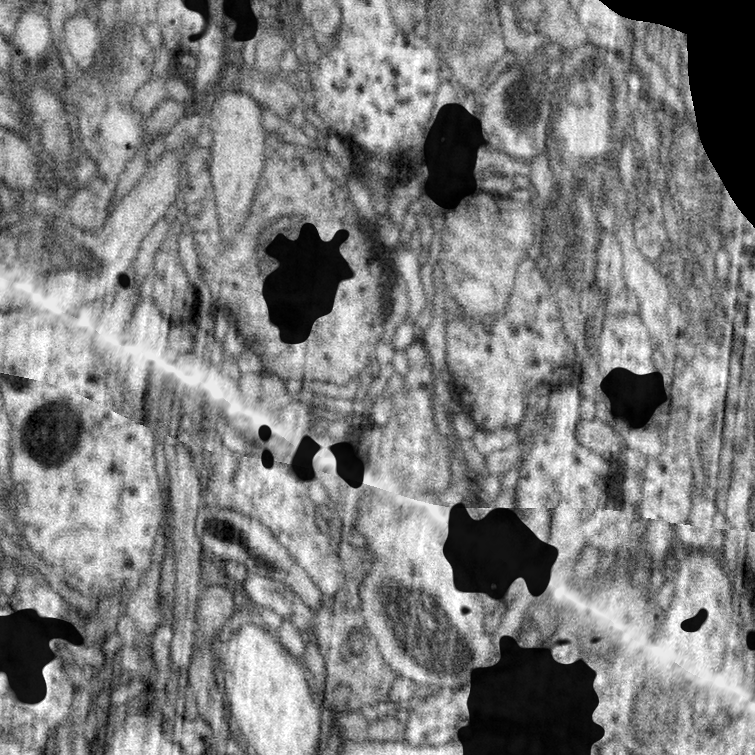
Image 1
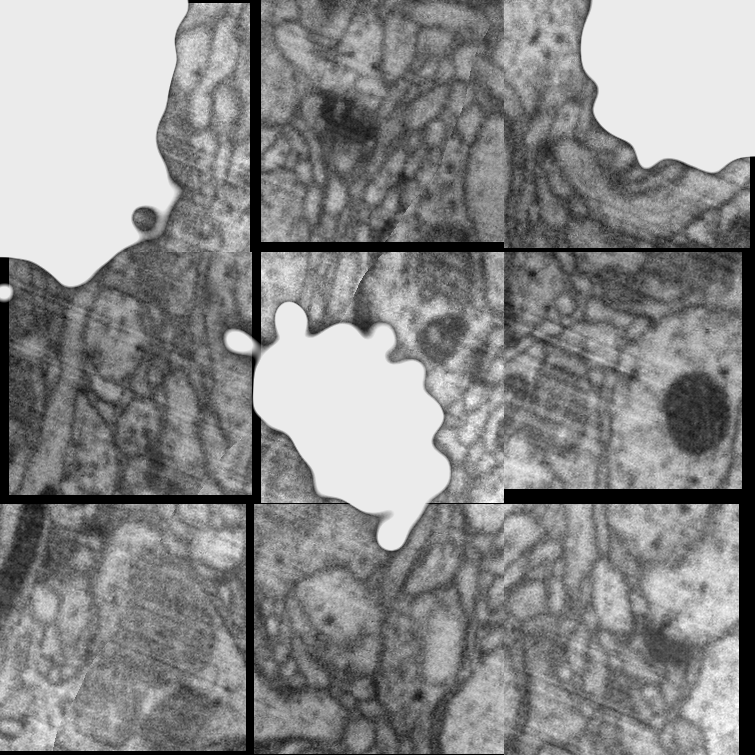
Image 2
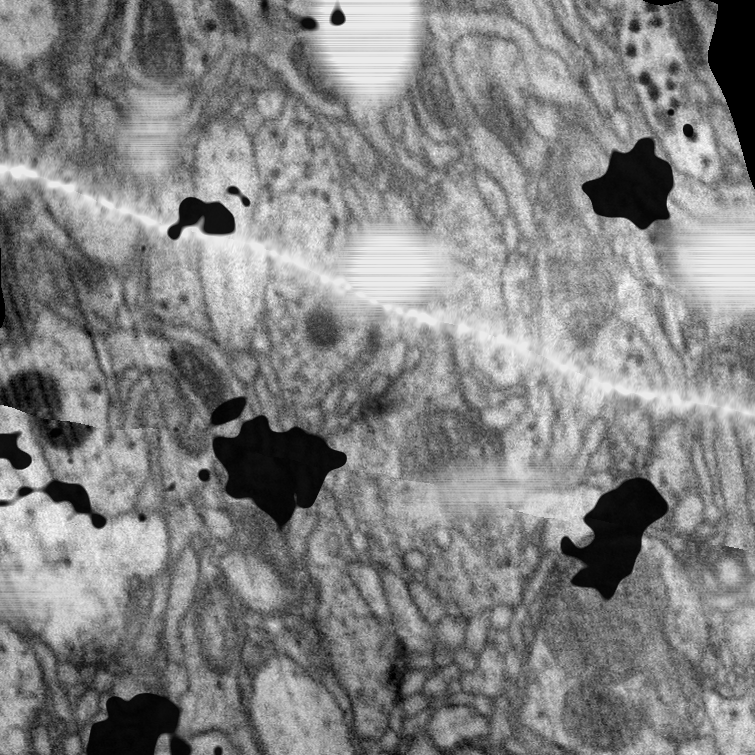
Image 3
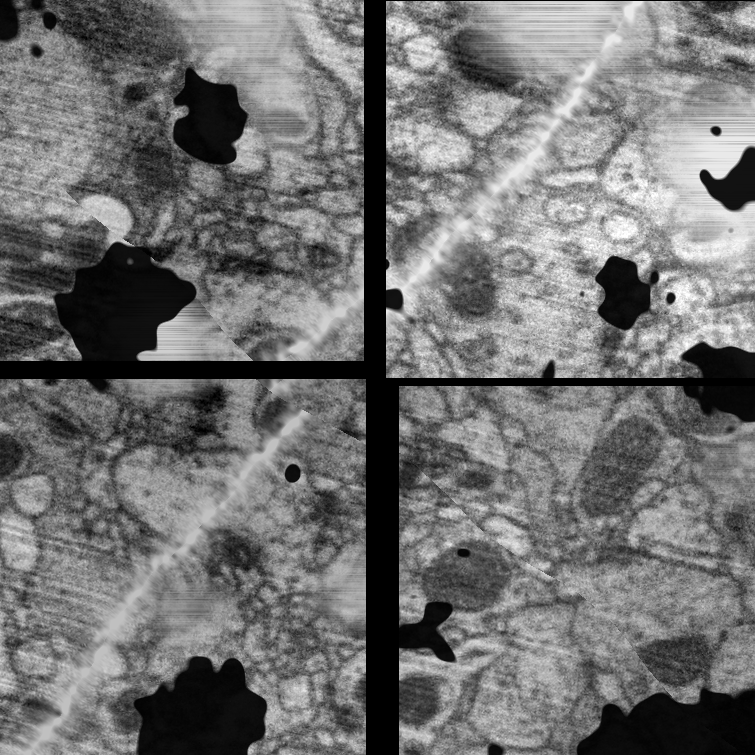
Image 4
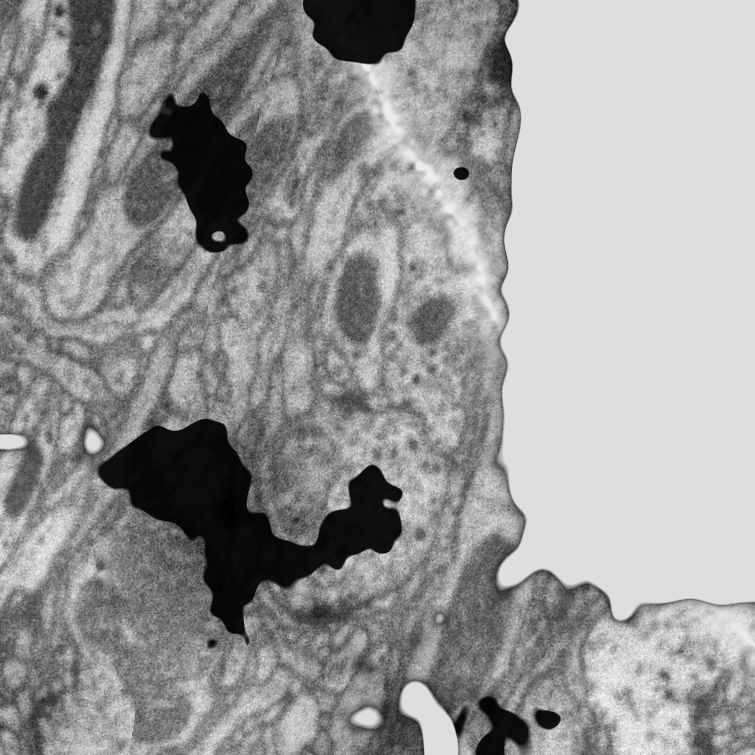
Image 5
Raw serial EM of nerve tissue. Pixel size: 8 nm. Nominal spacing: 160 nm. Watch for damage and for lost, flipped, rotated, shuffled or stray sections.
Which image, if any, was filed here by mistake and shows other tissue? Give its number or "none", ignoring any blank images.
4

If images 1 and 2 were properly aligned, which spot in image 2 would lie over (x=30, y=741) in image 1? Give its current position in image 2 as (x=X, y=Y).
(x=726, y=747)

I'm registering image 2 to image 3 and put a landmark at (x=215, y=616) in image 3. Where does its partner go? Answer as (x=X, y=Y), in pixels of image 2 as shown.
(x=542, y=625)

